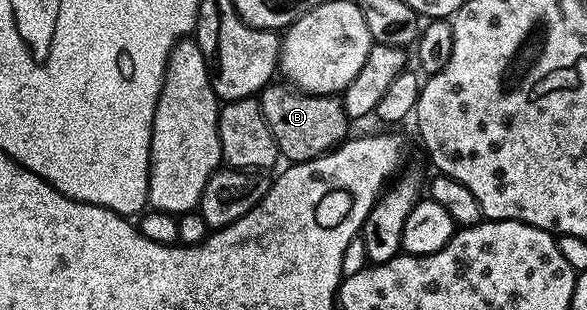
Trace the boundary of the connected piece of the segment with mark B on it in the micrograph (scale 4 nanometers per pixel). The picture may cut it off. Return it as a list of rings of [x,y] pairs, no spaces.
[[[271,83],[262,90],[260,104],[264,119],[278,144],[279,154],[287,162],[297,163],[323,157],[331,149],[337,149],[343,141],[347,140],[346,109],[337,96],[303,93],[295,91],[289,84],[278,84]]]

